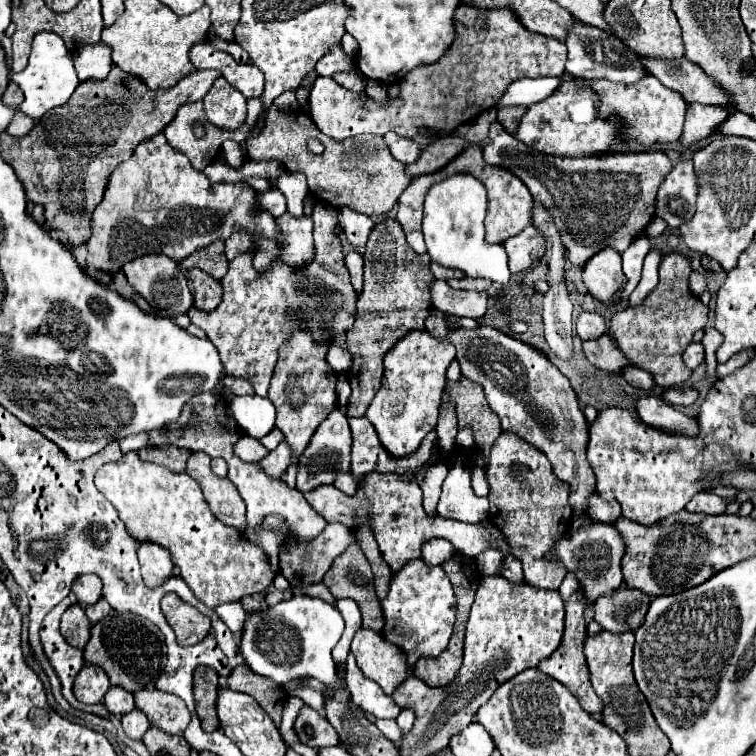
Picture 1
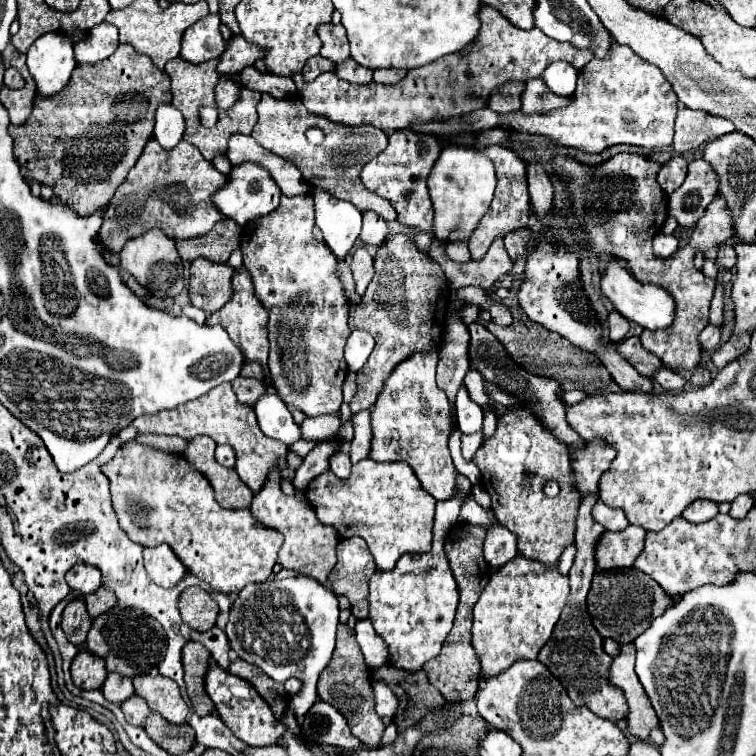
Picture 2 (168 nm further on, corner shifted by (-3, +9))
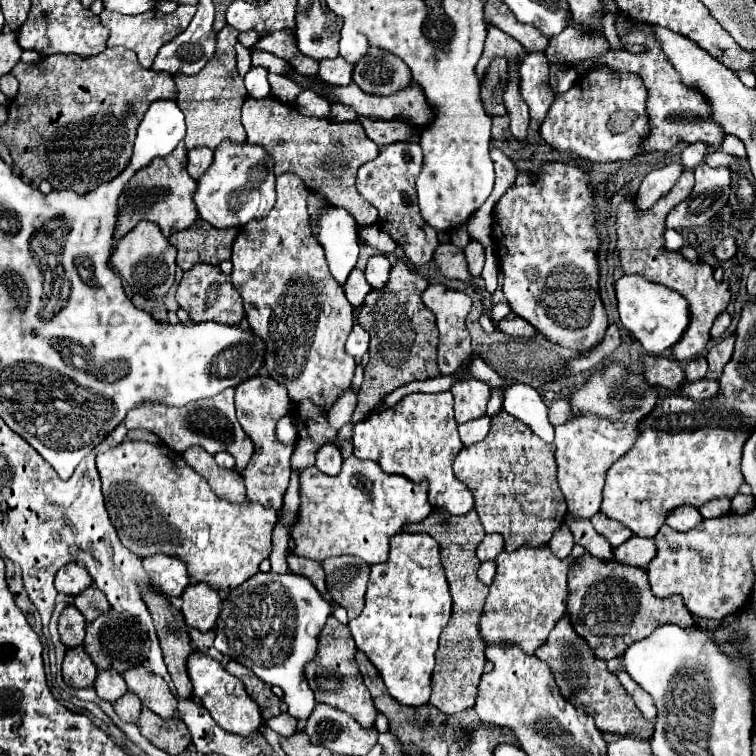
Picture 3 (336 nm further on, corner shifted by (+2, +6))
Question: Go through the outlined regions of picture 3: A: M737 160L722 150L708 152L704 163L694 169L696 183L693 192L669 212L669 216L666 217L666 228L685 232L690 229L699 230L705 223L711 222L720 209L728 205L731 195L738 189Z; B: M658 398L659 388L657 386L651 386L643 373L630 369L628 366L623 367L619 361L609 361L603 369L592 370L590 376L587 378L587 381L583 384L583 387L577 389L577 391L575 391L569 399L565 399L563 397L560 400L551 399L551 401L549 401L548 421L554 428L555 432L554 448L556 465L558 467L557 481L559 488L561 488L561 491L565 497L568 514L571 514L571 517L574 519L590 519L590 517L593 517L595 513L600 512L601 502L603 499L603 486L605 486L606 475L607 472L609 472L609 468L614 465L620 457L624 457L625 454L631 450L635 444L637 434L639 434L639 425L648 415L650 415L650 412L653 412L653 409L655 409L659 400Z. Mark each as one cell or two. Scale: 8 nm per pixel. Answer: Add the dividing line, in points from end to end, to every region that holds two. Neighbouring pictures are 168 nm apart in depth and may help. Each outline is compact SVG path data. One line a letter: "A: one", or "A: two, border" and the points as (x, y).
A: two, border (704, 163), (713, 167), (727, 166), (736, 173)
B: two, border (568, 399), (571, 416), (553, 427)

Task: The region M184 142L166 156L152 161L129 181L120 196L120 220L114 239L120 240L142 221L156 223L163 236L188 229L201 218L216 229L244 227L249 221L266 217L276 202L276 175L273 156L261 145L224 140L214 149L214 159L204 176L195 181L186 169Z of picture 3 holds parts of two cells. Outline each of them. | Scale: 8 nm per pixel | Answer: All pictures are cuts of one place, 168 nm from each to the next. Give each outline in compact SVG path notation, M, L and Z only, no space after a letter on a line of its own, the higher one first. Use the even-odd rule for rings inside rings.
M224 140L214 149L214 159L197 181L193 203L198 218L216 229L244 227L249 221L266 217L276 202L273 156L261 145Z
M179 142L172 153L156 158L148 168L141 169L132 181L129 181L124 193L120 196L120 220L114 239L122 239L142 221L159 225L166 238L176 231L188 229L197 221L198 211L193 203L197 181L187 173L187 153L188 149L184 142Z

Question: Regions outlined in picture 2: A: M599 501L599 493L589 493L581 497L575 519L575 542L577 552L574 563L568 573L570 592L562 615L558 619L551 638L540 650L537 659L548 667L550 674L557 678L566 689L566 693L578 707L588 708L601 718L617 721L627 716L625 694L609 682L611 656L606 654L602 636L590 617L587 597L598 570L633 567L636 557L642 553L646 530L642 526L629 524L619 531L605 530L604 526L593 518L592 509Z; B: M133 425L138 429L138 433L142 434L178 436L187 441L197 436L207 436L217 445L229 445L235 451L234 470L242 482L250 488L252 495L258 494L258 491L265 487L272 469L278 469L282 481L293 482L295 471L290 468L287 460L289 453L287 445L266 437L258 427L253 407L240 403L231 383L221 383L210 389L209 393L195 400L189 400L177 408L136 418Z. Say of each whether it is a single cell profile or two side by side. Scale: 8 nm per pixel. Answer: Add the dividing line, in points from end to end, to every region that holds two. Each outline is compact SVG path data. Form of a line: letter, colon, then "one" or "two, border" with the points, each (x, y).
A: two, border (605, 530), (596, 540), (593, 550), (596, 568)
B: one

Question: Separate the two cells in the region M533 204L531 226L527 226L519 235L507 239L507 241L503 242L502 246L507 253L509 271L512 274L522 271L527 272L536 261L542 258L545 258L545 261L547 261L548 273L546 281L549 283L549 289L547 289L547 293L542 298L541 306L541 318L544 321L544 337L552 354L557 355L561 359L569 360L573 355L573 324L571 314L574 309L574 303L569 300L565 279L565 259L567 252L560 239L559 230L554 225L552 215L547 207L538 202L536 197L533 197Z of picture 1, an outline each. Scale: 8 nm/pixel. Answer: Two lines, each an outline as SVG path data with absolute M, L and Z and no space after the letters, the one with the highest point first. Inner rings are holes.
M533 197L534 208L532 208L532 222L531 226L539 229L543 237L546 239L547 249L544 255L545 261L548 264L547 273L547 283L549 283L549 289L545 293L544 298L542 298L542 312L541 318L544 321L544 337L550 348L552 354L557 355L557 357L569 360L573 355L573 344L572 344L572 312L574 309L574 303L569 299L569 293L567 292L567 284L565 279L565 259L567 257L567 252L560 239L559 230L554 221L552 220L552 215L548 211L545 205L538 202L536 197Z
M527 226L519 235L503 242L502 246L507 253L509 271L516 274L527 272L536 261L544 258L548 245L539 229Z

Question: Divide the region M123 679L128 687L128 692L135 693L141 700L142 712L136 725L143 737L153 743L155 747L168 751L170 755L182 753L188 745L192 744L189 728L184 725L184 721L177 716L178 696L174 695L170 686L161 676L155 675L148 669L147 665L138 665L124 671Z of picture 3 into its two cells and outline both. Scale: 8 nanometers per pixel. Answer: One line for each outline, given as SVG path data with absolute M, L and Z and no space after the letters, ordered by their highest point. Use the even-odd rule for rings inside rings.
M147 665L131 667L124 671L122 676L128 692L135 693L142 706L162 718L177 715L178 696L174 695L168 683L161 676L151 672Z
M142 706L141 716L136 725L143 737L153 743L155 747L168 751L170 755L182 753L188 745L192 744L189 728L179 716L162 718Z

